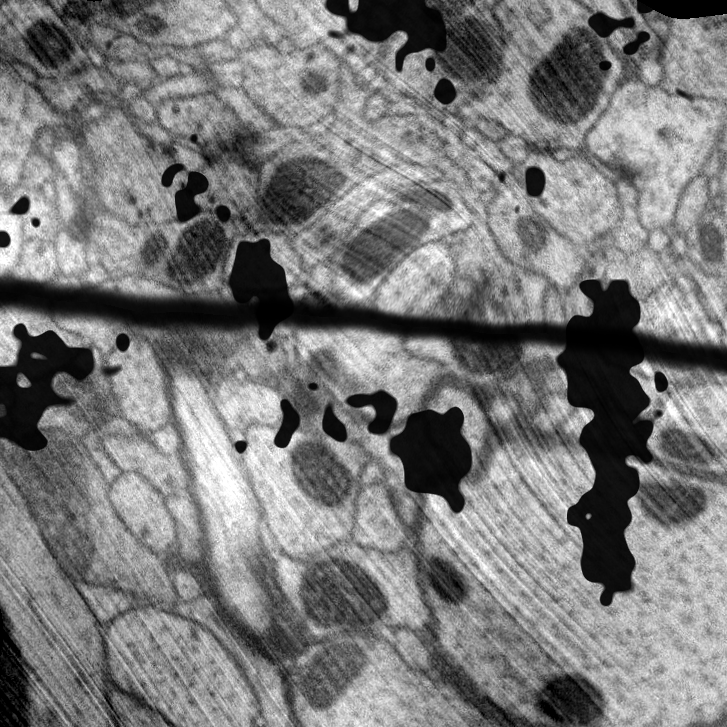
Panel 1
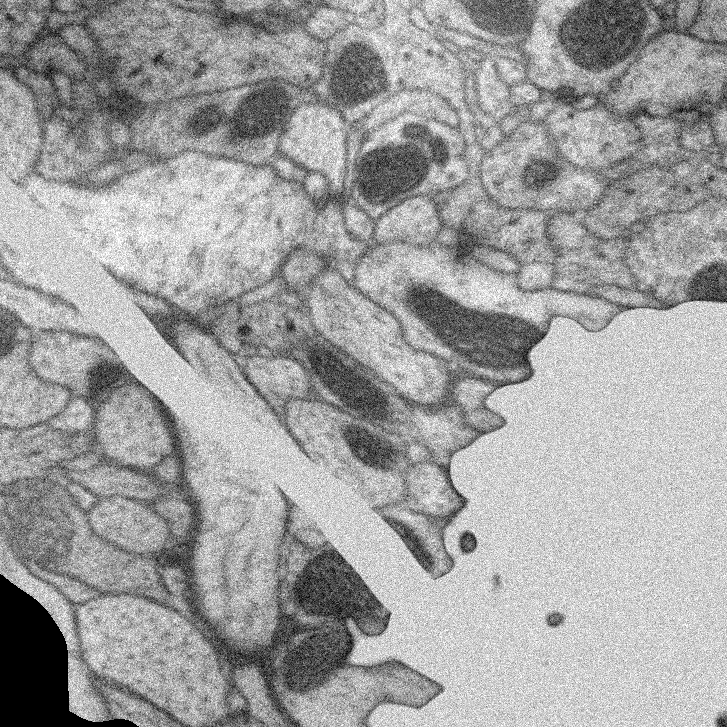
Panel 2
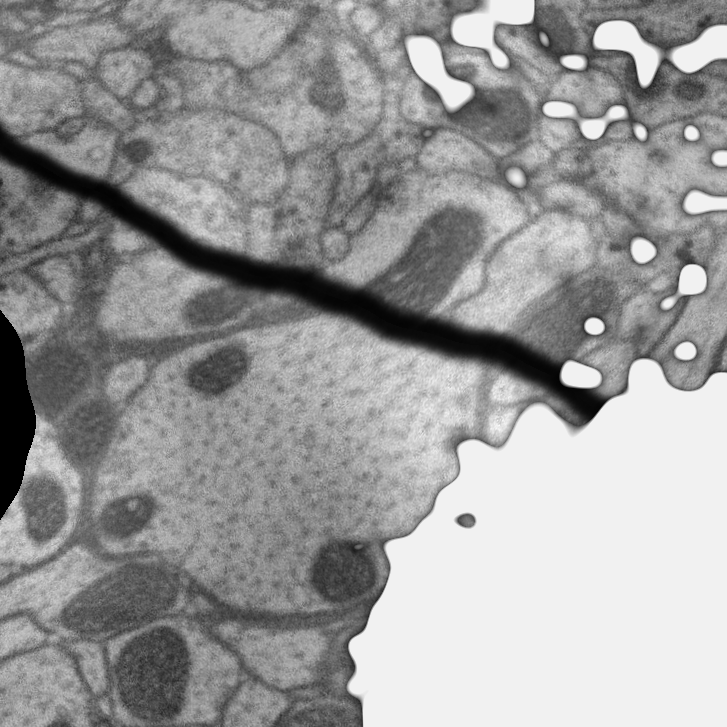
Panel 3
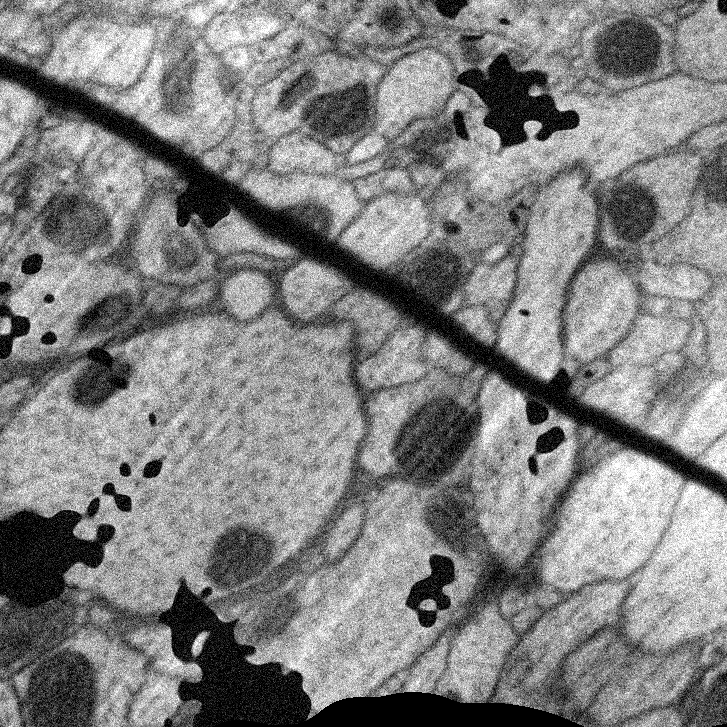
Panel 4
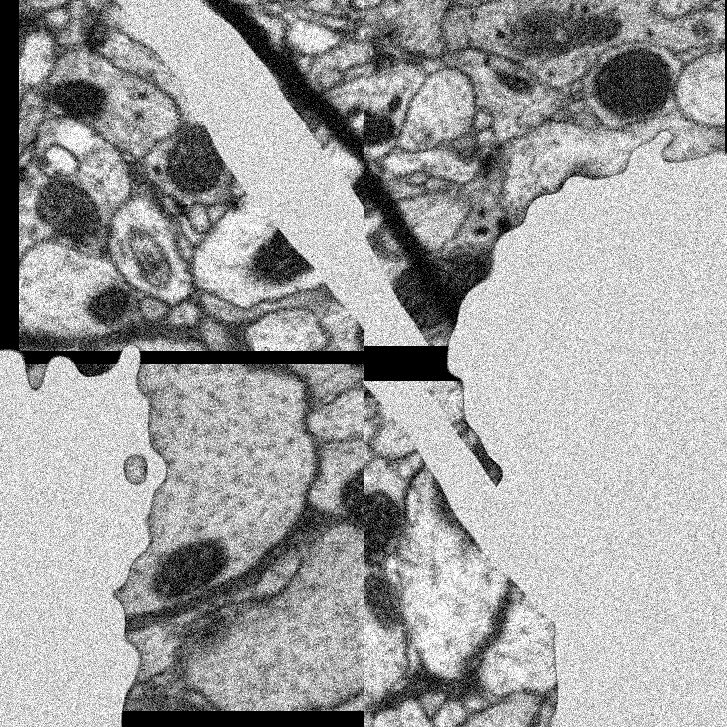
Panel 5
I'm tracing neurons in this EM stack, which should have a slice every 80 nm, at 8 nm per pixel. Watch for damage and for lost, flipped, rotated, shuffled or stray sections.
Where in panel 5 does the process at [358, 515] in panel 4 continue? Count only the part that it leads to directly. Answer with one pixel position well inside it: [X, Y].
[275, 578]

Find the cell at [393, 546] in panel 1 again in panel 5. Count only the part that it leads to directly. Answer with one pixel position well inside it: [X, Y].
[352, 417]

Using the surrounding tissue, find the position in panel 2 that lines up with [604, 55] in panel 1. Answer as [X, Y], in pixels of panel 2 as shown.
[638, 7]

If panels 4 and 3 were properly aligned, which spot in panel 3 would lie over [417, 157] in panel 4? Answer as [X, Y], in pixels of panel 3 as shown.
[587, 173]

